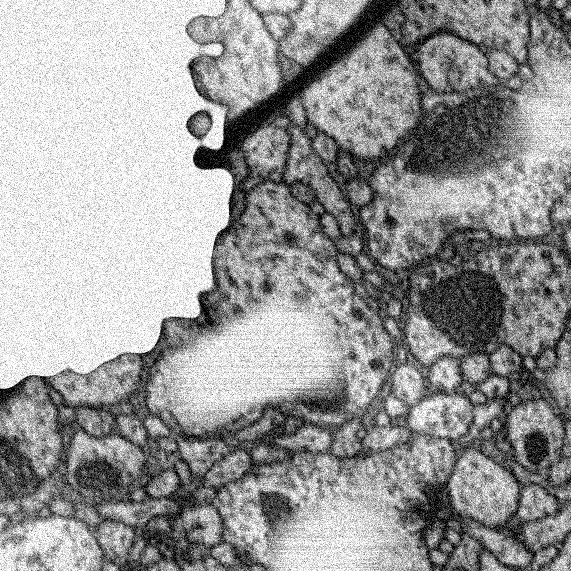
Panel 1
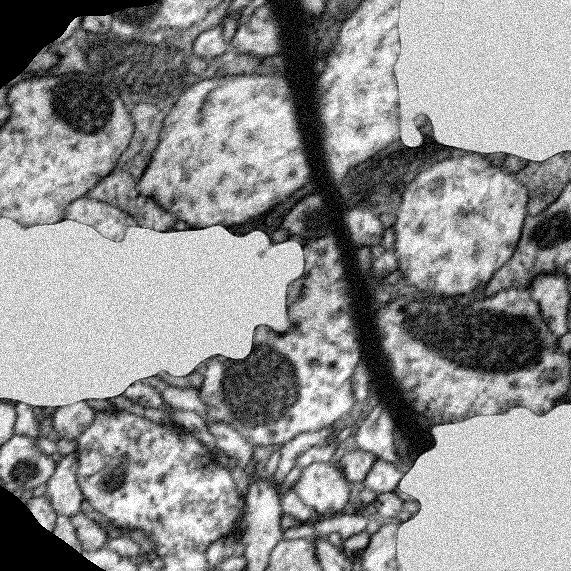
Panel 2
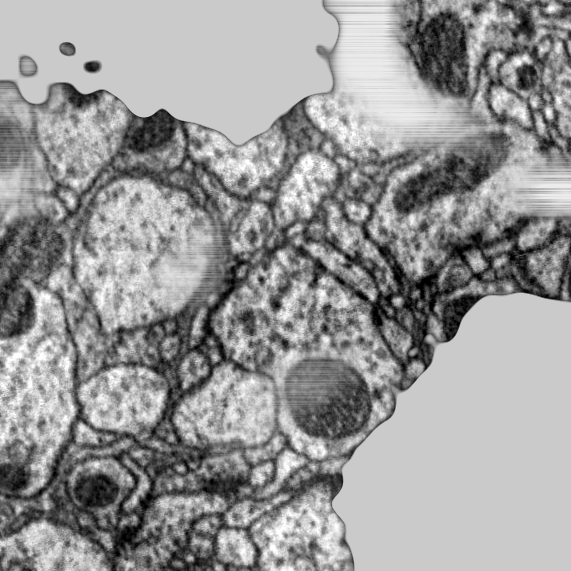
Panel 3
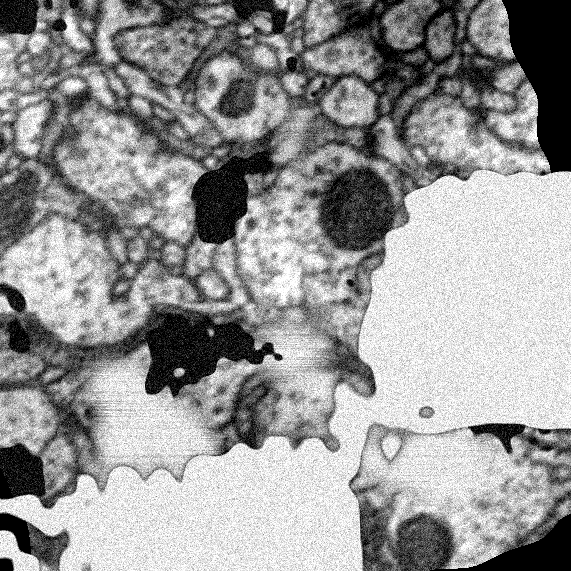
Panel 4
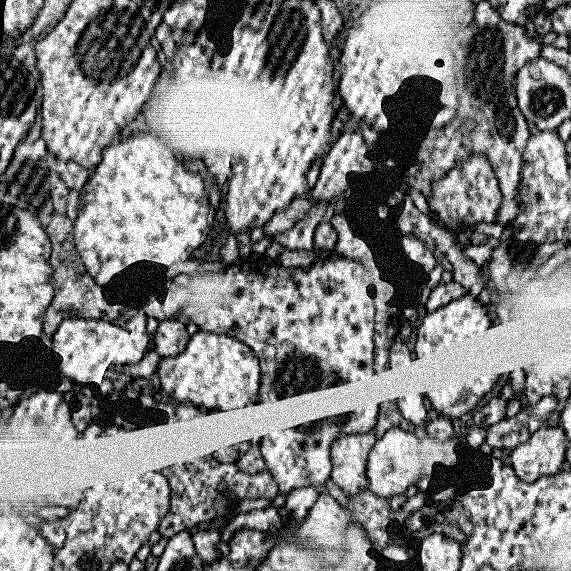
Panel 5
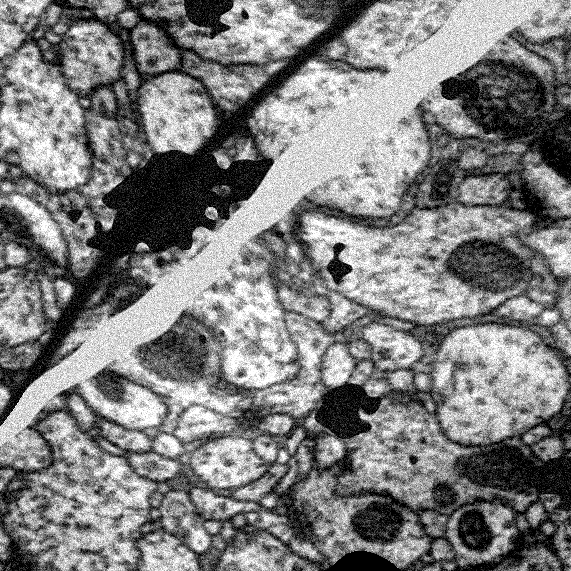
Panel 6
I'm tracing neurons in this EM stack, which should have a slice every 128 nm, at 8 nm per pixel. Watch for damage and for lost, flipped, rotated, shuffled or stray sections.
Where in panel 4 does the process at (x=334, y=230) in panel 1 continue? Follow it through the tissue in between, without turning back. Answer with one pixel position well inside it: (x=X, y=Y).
(x=210, y=283)

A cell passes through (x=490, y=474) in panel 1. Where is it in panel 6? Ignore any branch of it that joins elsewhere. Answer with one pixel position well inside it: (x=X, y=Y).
(x=22, y=447)

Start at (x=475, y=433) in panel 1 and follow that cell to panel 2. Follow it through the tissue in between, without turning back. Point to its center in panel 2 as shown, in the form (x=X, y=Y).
(x=291, y=506)

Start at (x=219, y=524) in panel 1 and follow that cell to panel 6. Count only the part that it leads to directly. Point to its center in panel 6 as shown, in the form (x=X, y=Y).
(x=14, y=255)

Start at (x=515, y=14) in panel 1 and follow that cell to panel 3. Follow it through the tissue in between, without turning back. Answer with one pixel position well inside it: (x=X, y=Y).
(x=460, y=25)

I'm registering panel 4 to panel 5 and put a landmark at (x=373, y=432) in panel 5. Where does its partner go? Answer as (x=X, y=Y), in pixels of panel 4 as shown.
(x=344, y=142)

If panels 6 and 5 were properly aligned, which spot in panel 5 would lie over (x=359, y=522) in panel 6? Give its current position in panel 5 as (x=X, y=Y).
(x=522, y=218)

